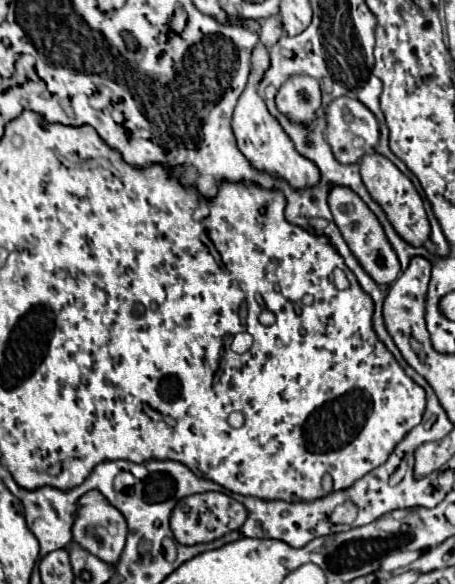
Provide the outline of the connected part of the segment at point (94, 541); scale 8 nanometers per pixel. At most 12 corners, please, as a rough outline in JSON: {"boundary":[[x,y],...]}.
{"boundary":[[98,490],[78,498],[72,540],[108,564],[124,550],[124,516]]}

